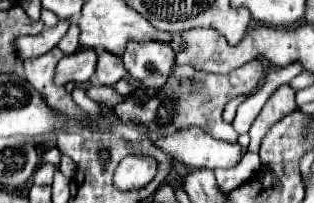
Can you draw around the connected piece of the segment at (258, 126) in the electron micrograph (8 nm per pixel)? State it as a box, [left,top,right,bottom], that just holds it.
[250,86,296,152]

